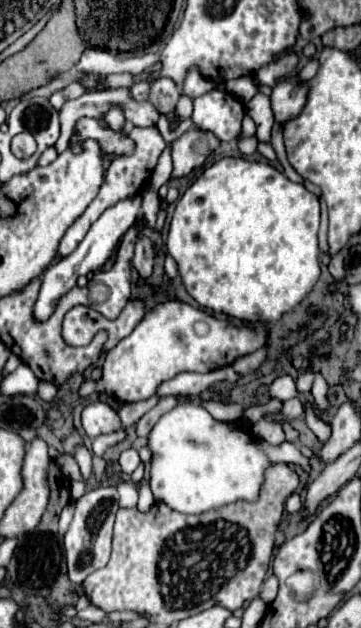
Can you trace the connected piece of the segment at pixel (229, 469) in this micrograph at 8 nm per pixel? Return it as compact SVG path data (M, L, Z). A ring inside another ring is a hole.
M177 404L173 410L163 414L153 430L149 432L147 448L153 452L151 470L149 470L149 486L155 502L165 502L169 508L181 514L205 514L209 510L233 504L233 502L255 502L259 498L259 490L265 482L265 470L283 462L283 464L299 464L303 470L309 470L309 460L301 456L299 446L293 442L283 442L279 446L271 446L263 438L253 436L251 424L245 420L221 422L215 420L203 406L199 404Z

